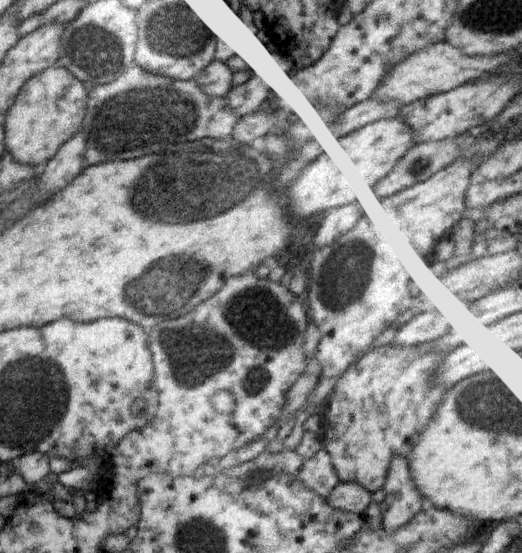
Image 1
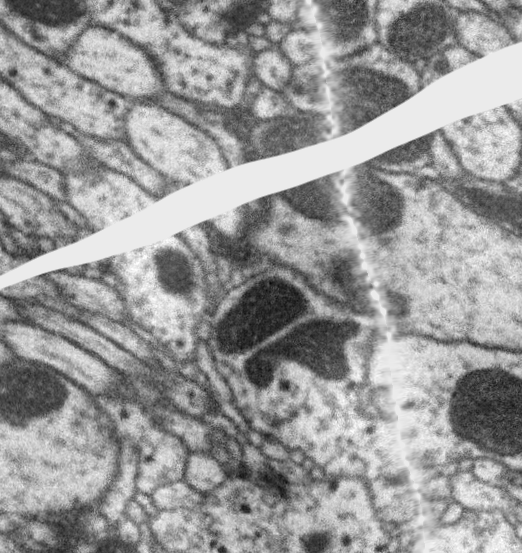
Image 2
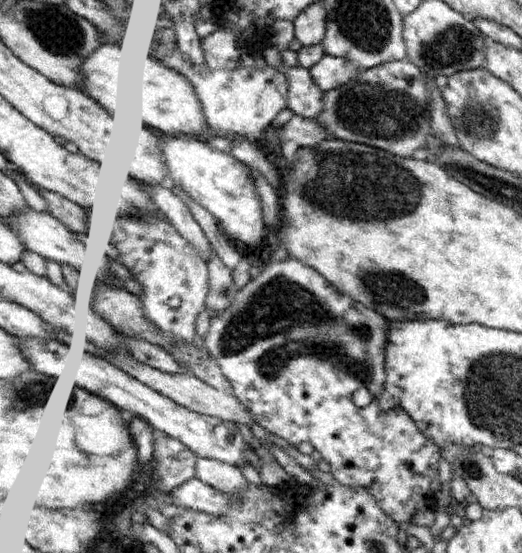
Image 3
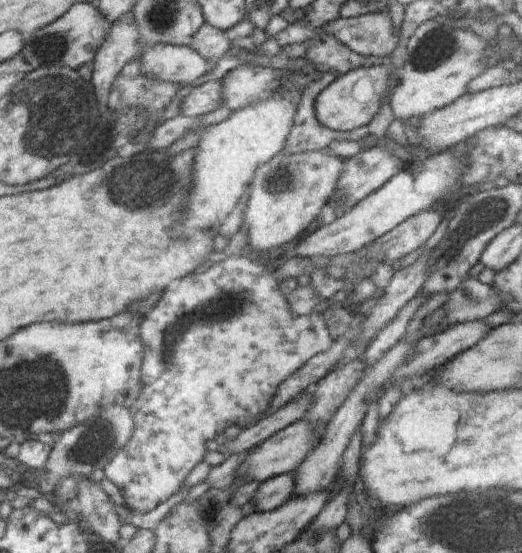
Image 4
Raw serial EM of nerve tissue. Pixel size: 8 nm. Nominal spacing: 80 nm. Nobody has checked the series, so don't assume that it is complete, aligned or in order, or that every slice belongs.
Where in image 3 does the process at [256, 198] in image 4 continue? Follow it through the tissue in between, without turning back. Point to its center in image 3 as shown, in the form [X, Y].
[226, 188]

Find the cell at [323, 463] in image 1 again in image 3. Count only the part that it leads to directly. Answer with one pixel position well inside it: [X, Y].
[229, 479]

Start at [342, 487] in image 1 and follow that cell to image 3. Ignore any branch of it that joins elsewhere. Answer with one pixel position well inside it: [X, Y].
[193, 495]

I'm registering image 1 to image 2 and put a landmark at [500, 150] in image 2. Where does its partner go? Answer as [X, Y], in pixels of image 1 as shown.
[20, 136]

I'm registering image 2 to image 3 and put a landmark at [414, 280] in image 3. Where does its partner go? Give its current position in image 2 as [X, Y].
[403, 295]

